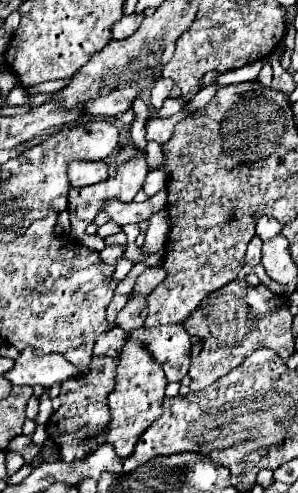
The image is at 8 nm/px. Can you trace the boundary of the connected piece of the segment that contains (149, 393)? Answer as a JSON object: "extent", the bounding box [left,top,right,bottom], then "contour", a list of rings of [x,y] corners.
{"extent":[108,337,168,457],"contour":[[[128,337],[120,353],[120,365],[116,369],[116,387],[108,395],[108,407],[112,413],[112,419],[108,423],[108,443],[116,449],[120,457],[128,457],[146,427],[150,427],[160,417],[166,385],[168,381],[164,377],[164,371],[160,369],[160,365],[156,365],[156,361],[152,361],[148,349],[144,349],[140,341]]]}

